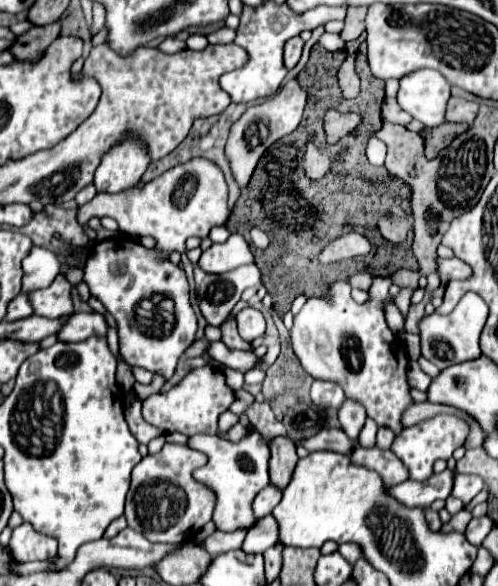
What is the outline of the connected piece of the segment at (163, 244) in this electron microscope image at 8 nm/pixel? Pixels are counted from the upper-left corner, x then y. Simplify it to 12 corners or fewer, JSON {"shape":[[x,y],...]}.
{"shape":[[206,159],[130,195],[98,193],[76,221],[112,217],[156,239],[160,259],[228,221],[228,187]]}

